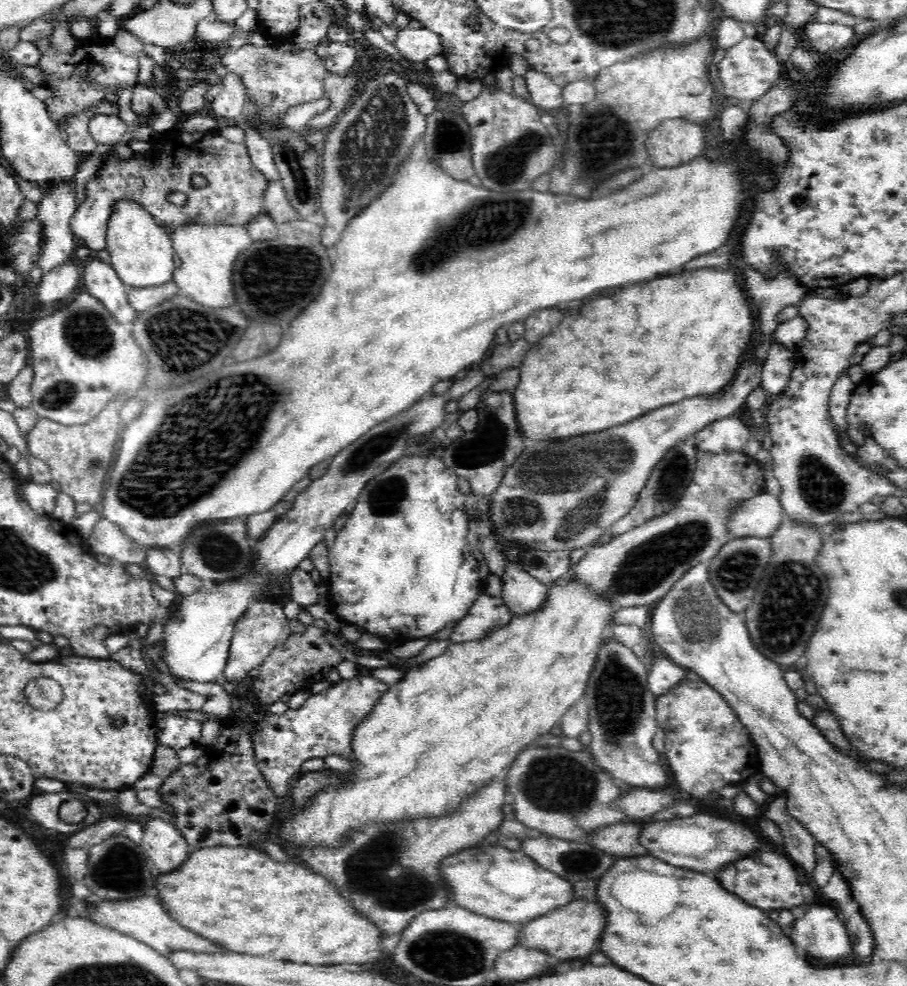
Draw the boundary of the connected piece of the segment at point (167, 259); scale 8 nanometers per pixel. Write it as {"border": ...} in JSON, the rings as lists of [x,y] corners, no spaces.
{"border":[[[132,201],[117,203],[110,216],[106,240],[110,264],[127,289],[161,286],[173,281],[175,267],[172,258],[175,250],[171,236],[140,204]]]}

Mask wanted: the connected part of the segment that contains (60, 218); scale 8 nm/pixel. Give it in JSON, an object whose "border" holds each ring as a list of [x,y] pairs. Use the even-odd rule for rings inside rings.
{"border":[[[75,179],[68,183],[59,181],[54,187],[44,191],[41,204],[36,208],[38,210],[38,221],[42,225],[43,243],[41,244],[40,268],[44,272],[68,262],[73,258],[77,246],[74,245],[74,233],[70,231],[70,223],[72,216],[77,210],[76,192],[75,192]]]}

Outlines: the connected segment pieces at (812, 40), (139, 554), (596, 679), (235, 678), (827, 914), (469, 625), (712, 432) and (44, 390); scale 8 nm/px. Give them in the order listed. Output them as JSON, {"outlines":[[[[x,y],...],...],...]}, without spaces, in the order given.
{"outlines":[[[[815,20],[808,22],[804,28],[804,40],[816,48],[820,54],[836,54],[846,48],[854,38],[854,27],[836,23],[822,23]]],[[[104,517],[95,524],[93,533],[84,538],[84,542],[93,554],[106,554],[114,563],[141,564],[146,558],[146,548],[132,542],[117,524]]],[[[610,635],[610,638],[603,642],[603,646],[598,654],[598,660],[594,665],[594,670],[590,674],[590,679],[588,682],[588,687],[586,688],[584,699],[589,706],[589,727],[587,730],[592,735],[592,740],[587,750],[592,754],[592,759],[597,765],[605,771],[605,773],[613,780],[613,783],[616,786],[630,786],[630,788],[637,789],[649,789],[657,788],[664,789],[670,784],[670,777],[668,777],[668,772],[664,770],[664,766],[660,764],[660,754],[653,747],[653,736],[658,728],[658,721],[656,718],[656,709],[655,709],[655,694],[650,691],[648,687],[648,675],[649,670],[646,670],[642,658],[636,656],[633,653],[632,649],[622,645],[622,642],[618,642],[617,639],[614,639],[614,636]]],[[[254,600],[250,603],[242,618],[236,622],[232,641],[230,641],[230,654],[228,654],[221,680],[226,687],[230,688],[232,683],[236,687],[246,678],[252,668],[259,667],[270,656],[272,650],[282,646],[291,636],[290,622],[282,609],[283,606],[280,606],[280,604]]],[[[822,902],[812,905],[807,909],[802,918],[795,920],[790,938],[792,938],[792,942],[796,945],[795,950],[798,956],[824,964],[840,964],[842,958],[849,956],[853,952],[846,925],[836,915],[834,908]]],[[[484,593],[468,609],[464,620],[460,620],[450,636],[452,642],[468,642],[487,638],[496,630],[508,626],[513,614],[503,598]]],[[[730,416],[710,423],[706,428],[693,434],[695,446],[702,453],[740,452],[750,440],[751,427],[740,418]]],[[[88,291],[76,294],[70,306],[64,310],[38,320],[30,328],[30,363],[34,369],[31,384],[33,396],[31,408],[38,418],[48,418],[65,426],[87,424],[108,406],[116,394],[136,396],[136,392],[148,382],[146,354],[140,350],[136,340],[128,334],[129,327],[116,322],[106,307]]]]}

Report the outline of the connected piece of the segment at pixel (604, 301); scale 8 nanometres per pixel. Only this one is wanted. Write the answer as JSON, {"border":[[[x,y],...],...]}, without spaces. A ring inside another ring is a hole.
{"border":[[[698,268],[698,270],[681,269],[680,276],[660,276],[658,280],[650,282],[640,282],[630,288],[618,290],[614,296],[608,298],[598,298],[592,300],[590,306],[584,304],[572,324],[568,324],[568,318],[546,338],[542,338],[530,352],[527,351],[519,368],[520,380],[513,394],[514,408],[517,414],[517,422],[524,437],[534,438],[534,440],[558,440],[558,438],[568,438],[568,436],[578,436],[578,434],[588,434],[588,432],[600,432],[606,428],[612,428],[616,424],[630,422],[632,418],[638,418],[646,414],[648,410],[676,404],[684,398],[694,398],[706,394],[712,396],[720,392],[726,385],[730,384],[737,374],[737,369],[742,363],[744,354],[750,348],[750,338],[752,338],[752,326],[754,321],[751,315],[751,304],[748,293],[742,288],[741,275],[728,268],[728,272],[720,272],[716,268]]]}

